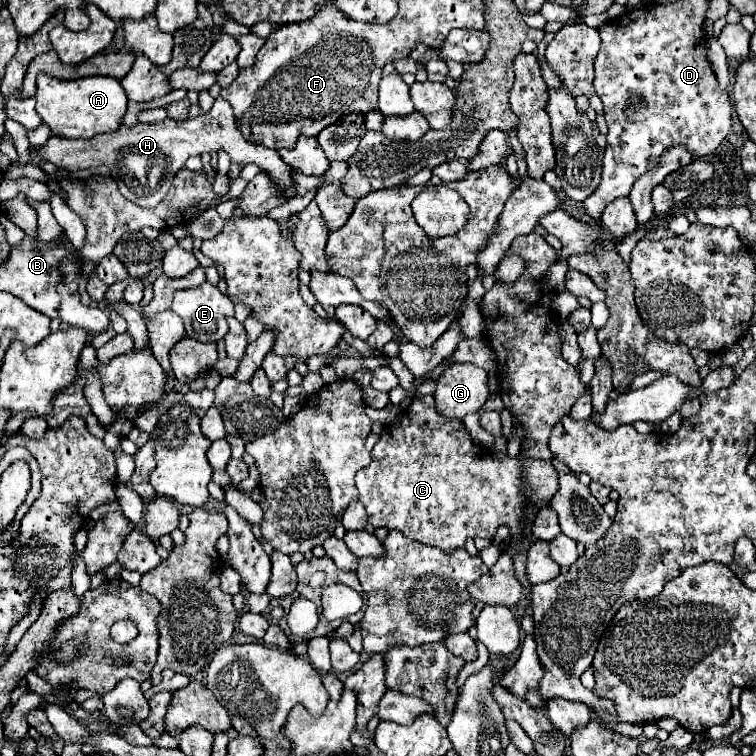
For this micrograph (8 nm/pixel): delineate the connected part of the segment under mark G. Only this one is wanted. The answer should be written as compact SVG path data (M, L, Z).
M466 362L452 364L438 380L434 400L436 410L444 418L464 418L466 414L478 412L488 400L488 374L486 370Z

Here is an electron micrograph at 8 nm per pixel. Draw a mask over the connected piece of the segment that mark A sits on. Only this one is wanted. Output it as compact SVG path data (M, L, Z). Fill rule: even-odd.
M38 74L36 80L36 110L52 134L62 138L92 138L96 134L116 132L126 114L128 98L120 82L112 76L88 76L78 80L58 80Z

